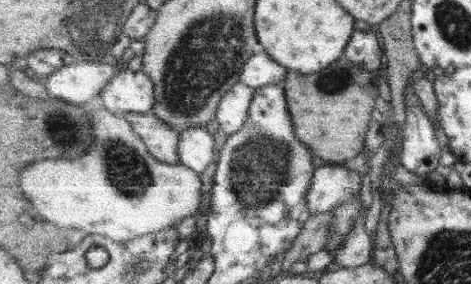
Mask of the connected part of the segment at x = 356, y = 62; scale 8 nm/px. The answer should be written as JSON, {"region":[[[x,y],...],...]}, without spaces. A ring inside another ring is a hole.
{"region":[[[356,30],[346,49],[346,58],[353,66],[376,72],[383,62],[383,49],[371,31]]]}

